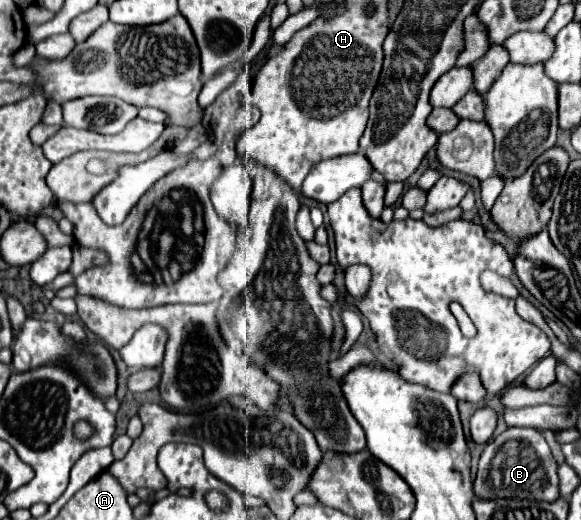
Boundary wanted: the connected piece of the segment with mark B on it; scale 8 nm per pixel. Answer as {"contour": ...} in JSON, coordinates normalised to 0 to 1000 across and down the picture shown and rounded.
{"contour":[[[878,819],[861,838],[854,838],[843,854],[836,854],[816,923],[816,950],[833,958],[892,954],[909,962],[919,958],[919,962],[950,965],[964,954],[957,900],[960,892],[954,888],[936,838],[923,823]]]}

